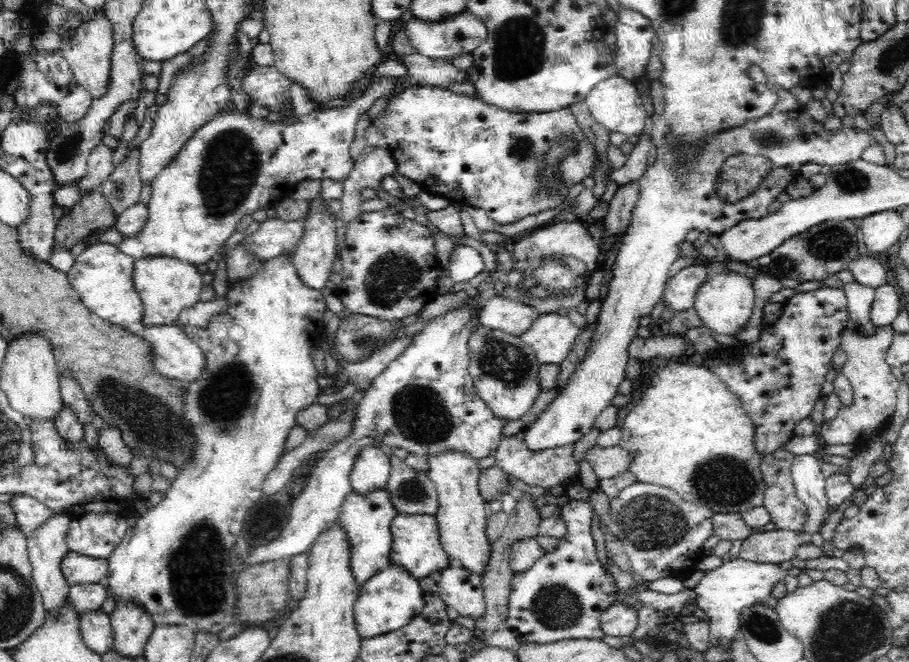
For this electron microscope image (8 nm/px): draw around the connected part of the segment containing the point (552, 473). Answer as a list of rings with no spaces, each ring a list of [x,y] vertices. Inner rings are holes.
[[[515,434],[509,437],[502,436],[493,456],[495,465],[505,473],[523,480],[532,487],[540,486],[540,488],[549,490],[556,486],[566,487],[568,484],[579,483],[580,465],[572,454],[574,454],[574,443],[531,452],[531,450],[527,450],[522,434]]]

